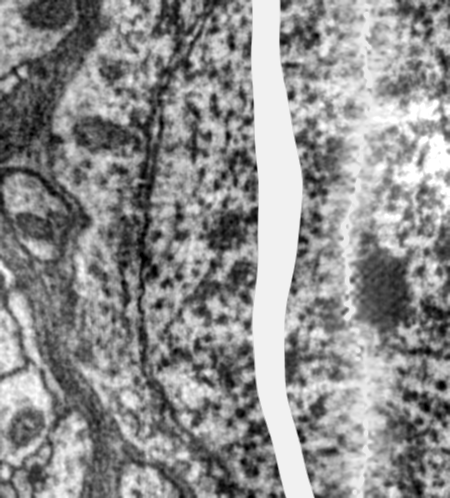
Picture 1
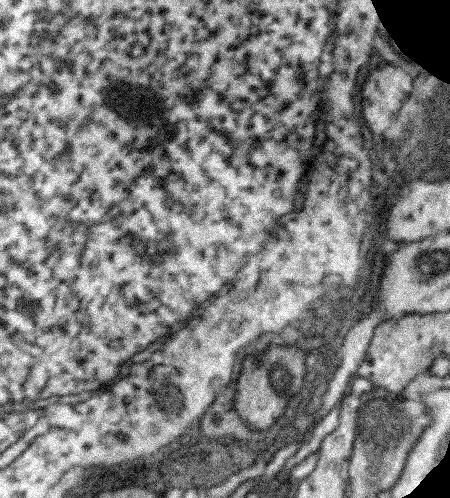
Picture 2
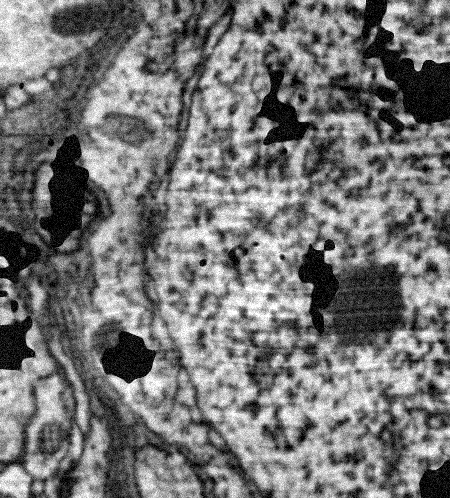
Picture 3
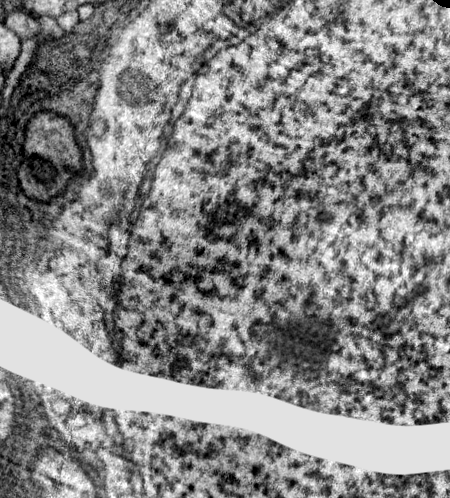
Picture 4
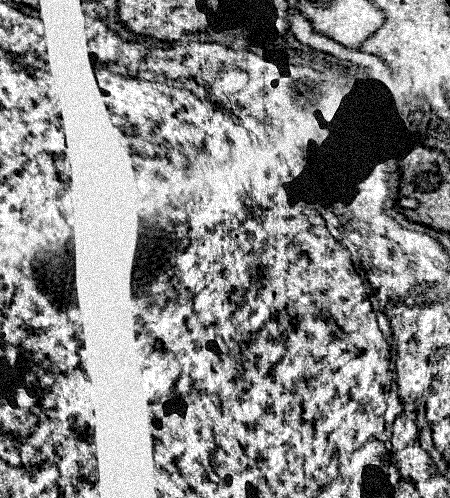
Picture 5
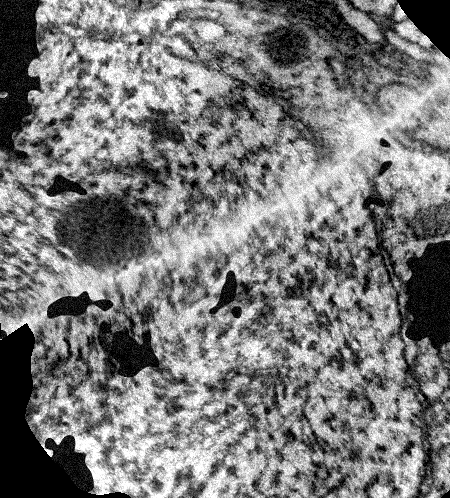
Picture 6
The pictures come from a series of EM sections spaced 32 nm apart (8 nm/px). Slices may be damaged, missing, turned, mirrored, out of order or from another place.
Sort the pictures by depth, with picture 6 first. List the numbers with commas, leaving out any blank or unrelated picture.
6, 3, 5, 1, 4, 2

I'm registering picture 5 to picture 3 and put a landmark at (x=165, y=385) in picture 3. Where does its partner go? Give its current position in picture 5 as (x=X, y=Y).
(x=224, y=85)

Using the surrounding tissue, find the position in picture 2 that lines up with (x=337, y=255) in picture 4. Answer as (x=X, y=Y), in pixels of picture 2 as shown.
(x=66, y=160)

